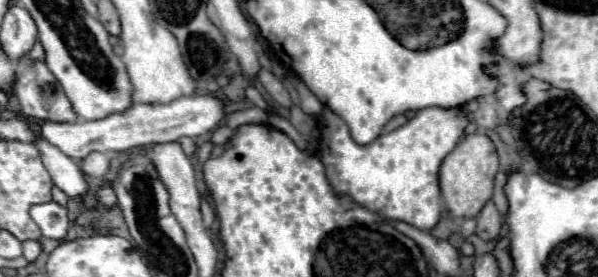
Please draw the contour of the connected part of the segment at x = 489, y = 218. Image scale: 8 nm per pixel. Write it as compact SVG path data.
M489 201L477 215L477 235L481 239L497 239L501 225L503 225L503 217L493 205L493 201Z

